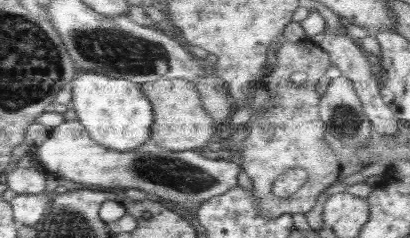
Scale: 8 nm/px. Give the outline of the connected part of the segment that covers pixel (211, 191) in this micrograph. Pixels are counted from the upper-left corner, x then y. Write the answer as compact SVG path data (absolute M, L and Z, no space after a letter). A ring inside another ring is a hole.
M65 121L59 127L49 129L45 142L30 151L42 169L59 179L89 187L89 189L111 189L111 187L137 187L169 200L176 207L187 207L194 211L203 201L223 195L238 186L237 177L241 167L225 159L209 159L195 150L170 151L157 147L151 139L139 149L115 151L103 149L85 132L79 121Z

